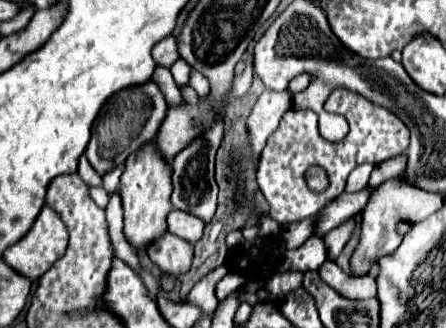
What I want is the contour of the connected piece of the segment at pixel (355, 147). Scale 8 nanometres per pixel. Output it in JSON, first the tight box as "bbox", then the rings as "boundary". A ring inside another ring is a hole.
{"bbox":[258,89,410,225],"boundary":[[[334,89],[326,99],[324,109],[328,113],[344,115],[350,123],[350,133],[340,143],[330,143],[318,133],[318,115],[314,111],[292,109],[286,113],[278,125],[278,129],[268,137],[266,147],[262,149],[260,169],[258,169],[258,185],[264,197],[270,203],[270,217],[280,225],[302,221],[310,215],[316,215],[322,207],[332,203],[338,195],[344,193],[346,177],[360,163],[382,163],[386,159],[398,157],[404,153],[410,143],[408,127],[386,107],[374,105],[370,99],[348,91]],[[318,165],[328,175],[328,189],[322,193],[314,193],[306,183],[308,167]]]}

